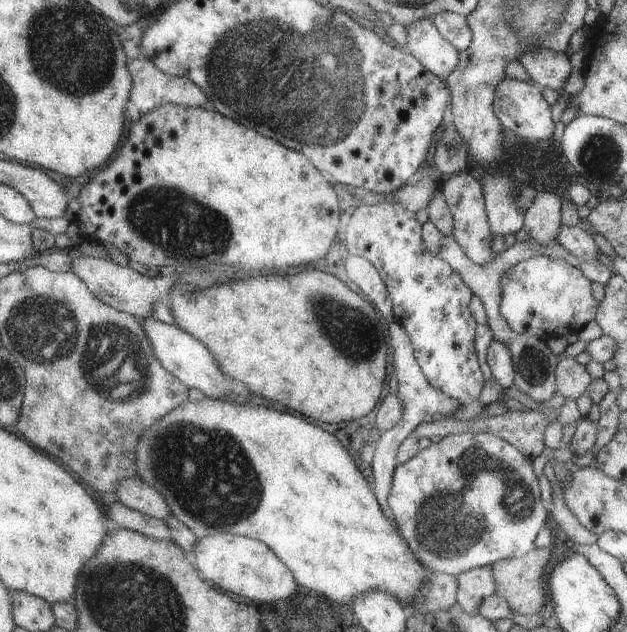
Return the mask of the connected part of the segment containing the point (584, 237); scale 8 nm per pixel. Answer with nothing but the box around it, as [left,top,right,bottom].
[556,225,599,262]

